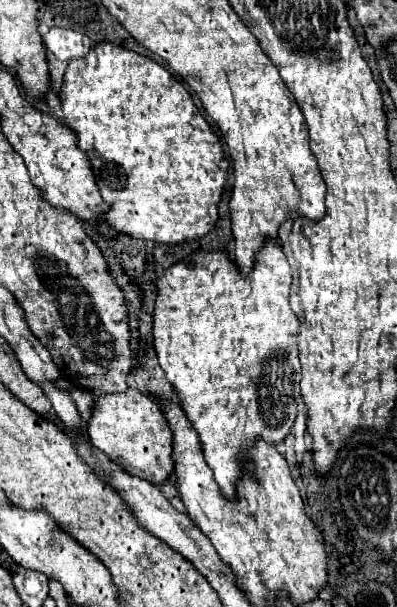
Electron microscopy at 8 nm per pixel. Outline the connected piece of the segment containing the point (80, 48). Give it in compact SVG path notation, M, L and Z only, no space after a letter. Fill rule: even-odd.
M50 29L48 35L44 35L44 45L50 53L54 53L60 61L70 61L88 55L92 43L86 35L70 31L70 29Z

